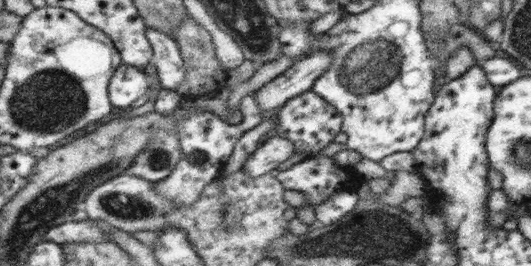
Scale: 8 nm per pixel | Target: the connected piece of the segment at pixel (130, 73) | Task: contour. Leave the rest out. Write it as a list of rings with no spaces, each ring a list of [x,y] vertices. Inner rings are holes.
[[[124,63],[110,86],[114,107],[117,110],[131,109],[142,96],[150,95],[150,80],[144,69]]]

